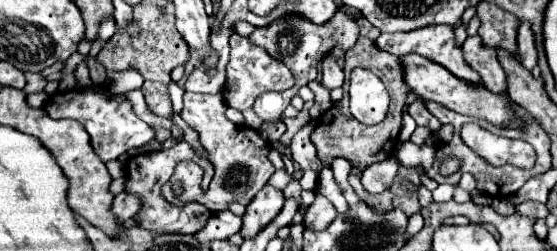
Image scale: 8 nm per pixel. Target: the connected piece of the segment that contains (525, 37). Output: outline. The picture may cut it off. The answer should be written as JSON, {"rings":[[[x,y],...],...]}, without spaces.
{"rings":[[[521,23],[517,29],[517,53],[519,53],[519,63],[527,71],[533,71],[533,67],[537,65],[537,49],[533,43],[529,23]]]}

